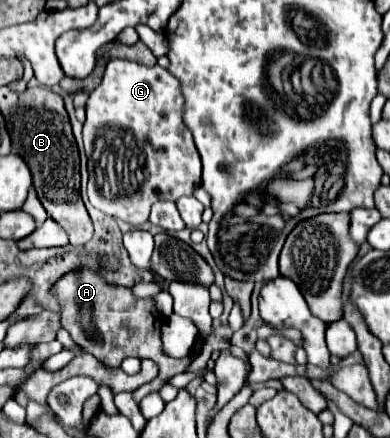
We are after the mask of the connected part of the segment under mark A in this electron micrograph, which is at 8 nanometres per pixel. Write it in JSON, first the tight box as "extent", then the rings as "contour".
{"extent":[50,268,192,404],"contour":[[[80,268],[64,274],[52,288],[50,294],[56,296],[60,304],[60,324],[70,332],[72,340],[84,350],[96,356],[100,362],[112,368],[120,367],[127,357],[148,358],[158,364],[158,376],[133,392],[137,404],[150,392],[160,388],[174,374],[186,372],[192,364],[192,356],[170,358],[162,348],[160,312],[154,308],[151,298],[136,299],[130,288],[110,284],[100,272],[90,268]]]}

